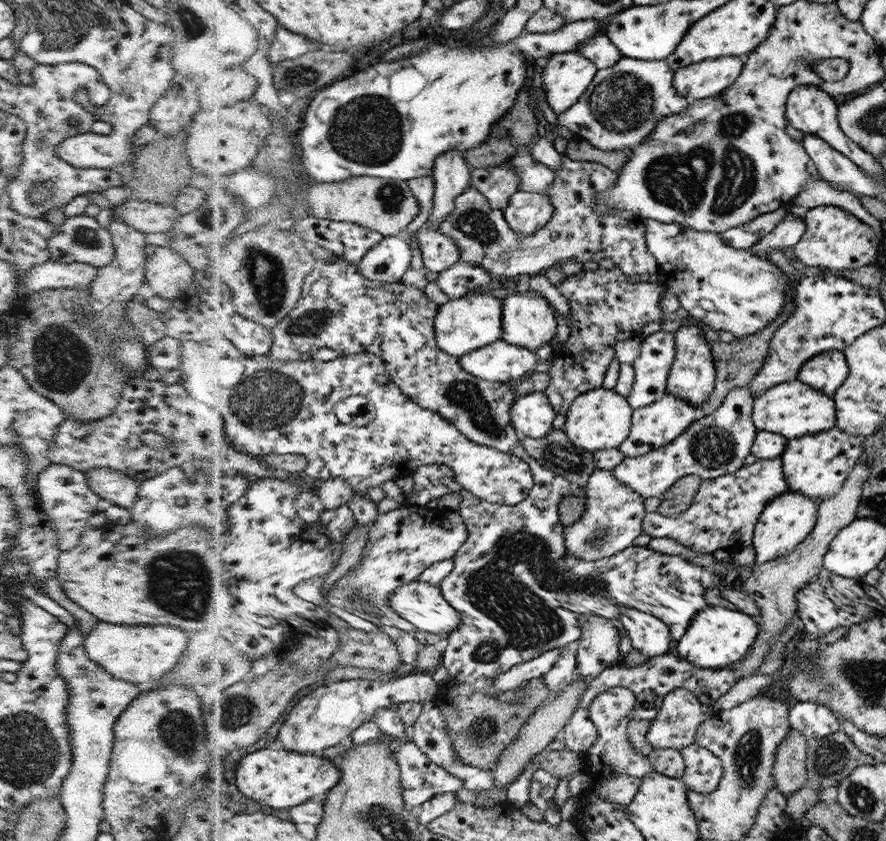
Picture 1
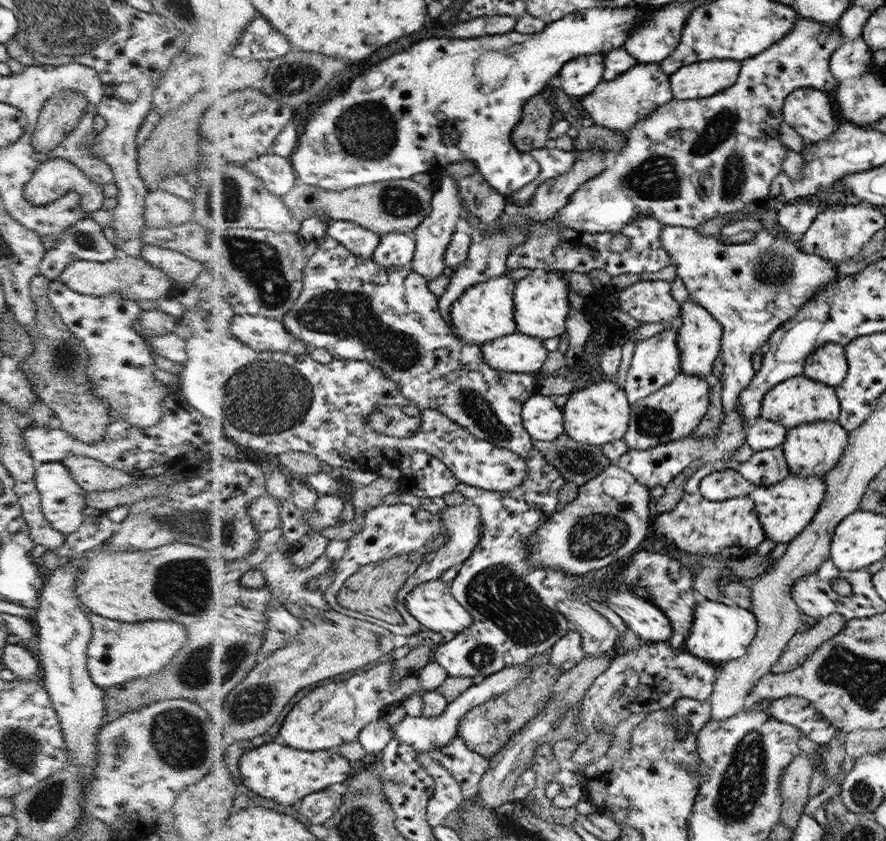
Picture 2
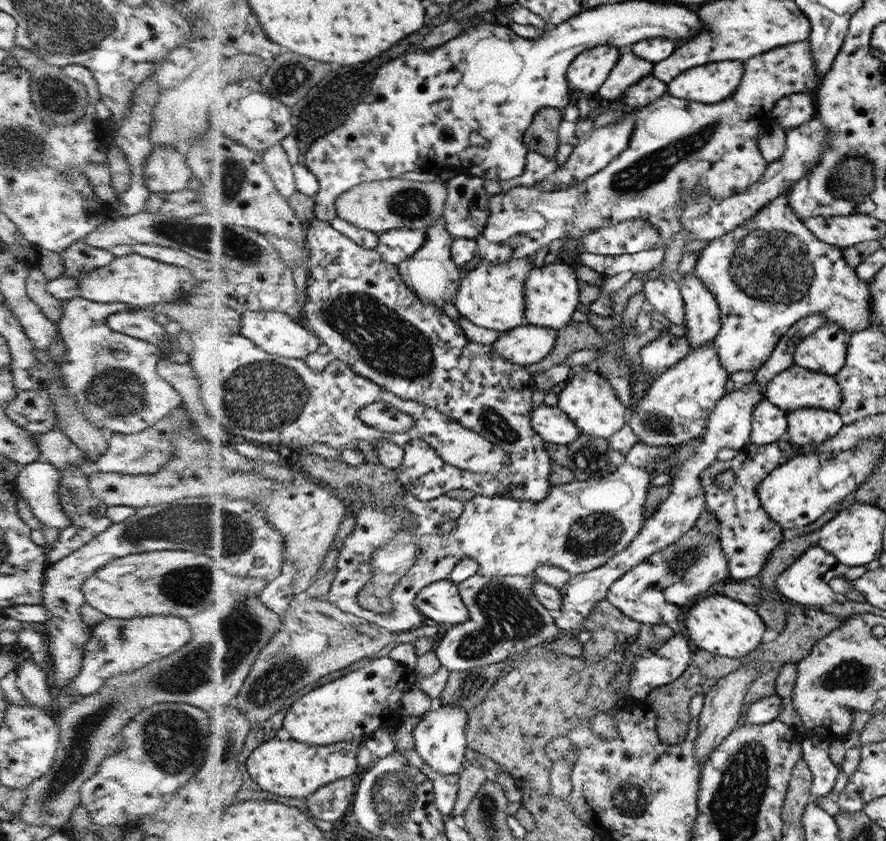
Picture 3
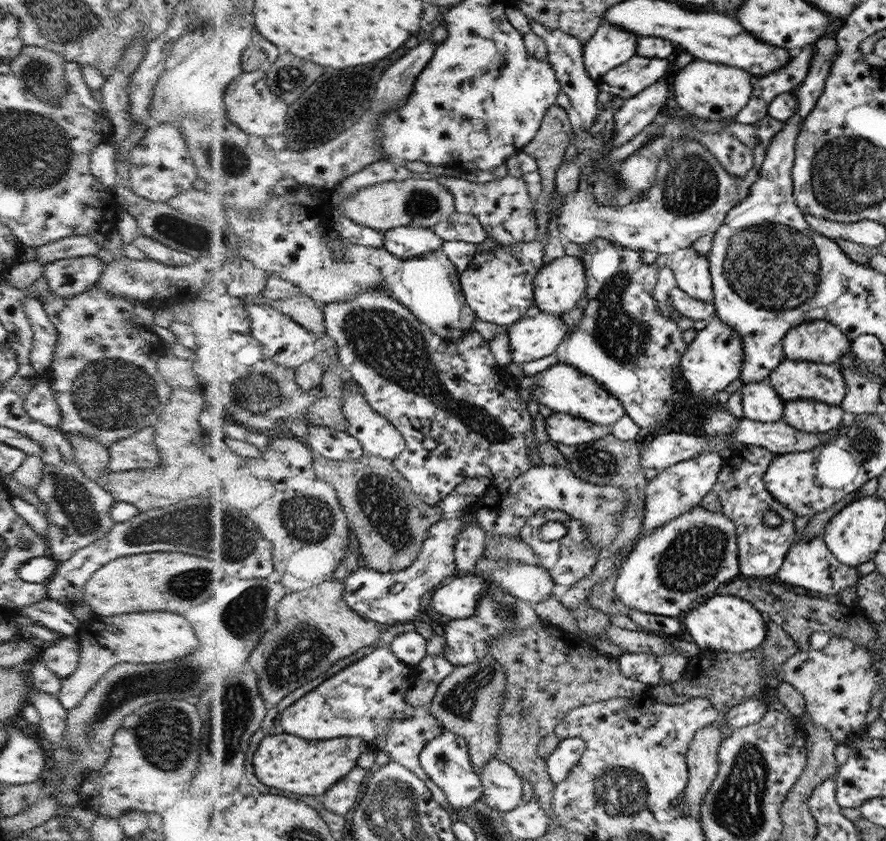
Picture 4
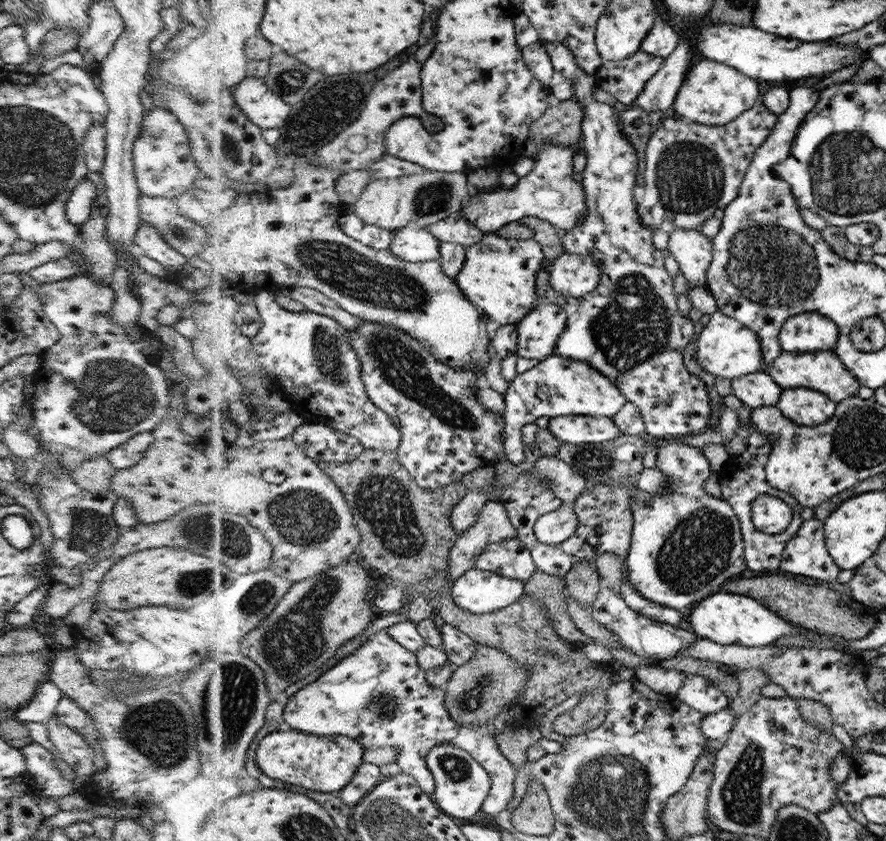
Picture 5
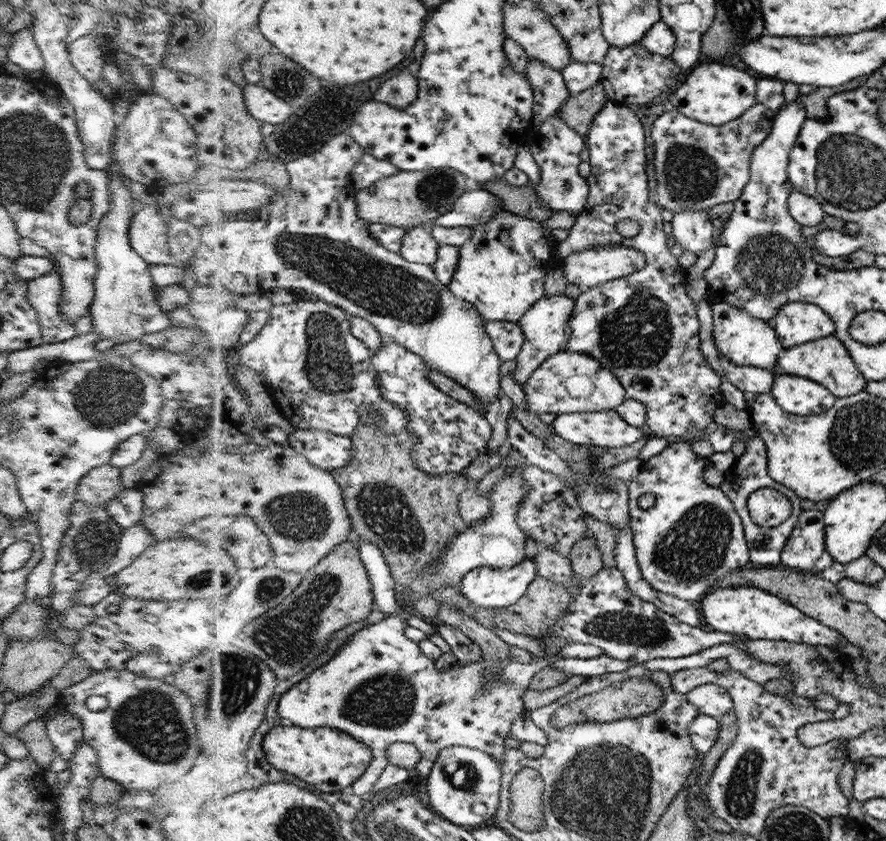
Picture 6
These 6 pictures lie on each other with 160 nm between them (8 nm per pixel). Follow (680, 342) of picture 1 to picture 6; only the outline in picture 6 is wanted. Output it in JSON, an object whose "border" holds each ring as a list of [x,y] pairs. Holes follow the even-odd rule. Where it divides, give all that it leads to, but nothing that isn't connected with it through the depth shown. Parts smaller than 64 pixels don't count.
{"border":[[[684,211],[674,215],[672,236],[683,250],[696,255],[708,250],[712,244],[715,227],[710,223],[708,211]]]}

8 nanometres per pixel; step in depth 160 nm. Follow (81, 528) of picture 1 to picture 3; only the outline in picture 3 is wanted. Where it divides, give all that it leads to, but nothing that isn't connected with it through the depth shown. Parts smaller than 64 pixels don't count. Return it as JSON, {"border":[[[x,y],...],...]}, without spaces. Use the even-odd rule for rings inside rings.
{"border":[[[38,460],[20,467],[13,484],[38,520],[45,526],[62,529],[70,526],[71,522],[59,503],[59,480],[59,469]]]}

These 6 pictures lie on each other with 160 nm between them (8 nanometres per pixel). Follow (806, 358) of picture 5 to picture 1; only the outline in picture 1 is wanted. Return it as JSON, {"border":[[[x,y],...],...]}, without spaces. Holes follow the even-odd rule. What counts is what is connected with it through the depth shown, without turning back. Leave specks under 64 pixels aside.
{"border":[[[794,379],[773,386],[766,392],[759,393],[758,396],[754,397],[751,419],[757,430],[775,432],[790,439],[834,429],[837,425],[836,414],[837,410],[832,396],[808,386],[808,383]]]}

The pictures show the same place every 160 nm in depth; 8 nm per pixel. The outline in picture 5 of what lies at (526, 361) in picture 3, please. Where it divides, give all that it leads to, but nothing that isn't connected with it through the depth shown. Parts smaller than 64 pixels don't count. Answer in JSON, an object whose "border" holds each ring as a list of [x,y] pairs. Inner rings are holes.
{"border":[[[548,301],[538,304],[536,310],[532,310],[516,325],[517,357],[540,362],[557,352],[559,337],[567,326],[567,313],[564,306]]]}

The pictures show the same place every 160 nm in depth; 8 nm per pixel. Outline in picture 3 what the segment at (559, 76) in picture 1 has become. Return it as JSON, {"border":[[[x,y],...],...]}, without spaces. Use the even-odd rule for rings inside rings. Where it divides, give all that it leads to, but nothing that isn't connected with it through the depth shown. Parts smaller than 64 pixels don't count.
{"border":[[[609,45],[595,46],[580,53],[567,70],[568,84],[575,90],[597,94],[621,54],[620,48]]]}

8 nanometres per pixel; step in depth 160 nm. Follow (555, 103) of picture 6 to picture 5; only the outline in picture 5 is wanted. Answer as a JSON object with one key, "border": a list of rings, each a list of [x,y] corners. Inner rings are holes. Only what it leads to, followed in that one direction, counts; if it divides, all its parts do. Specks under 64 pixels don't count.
{"border":[[[542,41],[532,43],[522,49],[524,62],[532,71],[532,76],[538,79],[543,89],[552,97],[554,74],[556,74],[552,61]]]}

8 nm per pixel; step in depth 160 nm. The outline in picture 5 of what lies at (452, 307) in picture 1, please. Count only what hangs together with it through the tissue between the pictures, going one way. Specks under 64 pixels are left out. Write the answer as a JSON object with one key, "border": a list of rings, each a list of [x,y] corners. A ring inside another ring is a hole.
{"border":[[[495,233],[484,234],[480,242],[466,247],[465,261],[456,278],[460,290],[479,307],[480,312],[501,325],[517,324],[530,312],[536,302],[536,272],[545,255],[534,240],[512,240],[514,248],[524,244],[526,250],[508,250],[508,244],[508,240]]]}

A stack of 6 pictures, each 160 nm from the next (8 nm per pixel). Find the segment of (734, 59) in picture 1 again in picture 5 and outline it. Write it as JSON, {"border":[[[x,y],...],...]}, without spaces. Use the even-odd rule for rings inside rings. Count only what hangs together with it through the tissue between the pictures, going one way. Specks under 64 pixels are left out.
{"border":[[[706,59],[691,66],[690,73],[676,97],[673,114],[692,123],[702,123],[710,127],[726,126],[751,110],[760,100],[761,92],[762,88],[757,80],[741,74],[727,63]]]}

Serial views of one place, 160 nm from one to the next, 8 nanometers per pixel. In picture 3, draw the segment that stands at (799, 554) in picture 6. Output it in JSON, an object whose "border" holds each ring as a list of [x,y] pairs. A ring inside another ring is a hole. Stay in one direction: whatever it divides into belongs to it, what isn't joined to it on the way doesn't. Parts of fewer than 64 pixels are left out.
{"border":[[[816,545],[810,546],[804,551],[802,557],[794,564],[790,565],[778,579],[776,579],[775,587],[786,600],[799,603],[800,605],[811,605],[814,608],[824,608],[833,603],[846,603],[853,601],[856,603],[866,603],[864,596],[860,592],[852,589],[844,594],[836,594],[830,589],[830,581],[832,578],[844,578],[848,582],[855,582],[867,572],[867,566],[848,567],[840,564],[832,554],[826,552],[822,547]]]}

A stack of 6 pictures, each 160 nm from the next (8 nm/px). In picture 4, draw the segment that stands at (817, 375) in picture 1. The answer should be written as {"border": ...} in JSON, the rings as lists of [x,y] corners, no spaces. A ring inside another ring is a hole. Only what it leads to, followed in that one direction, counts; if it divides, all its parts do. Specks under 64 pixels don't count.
{"border":[[[827,320],[806,321],[795,326],[787,332],[782,343],[785,359],[826,363],[832,366],[838,366],[844,354],[851,350],[851,340],[840,330],[839,326]]]}

